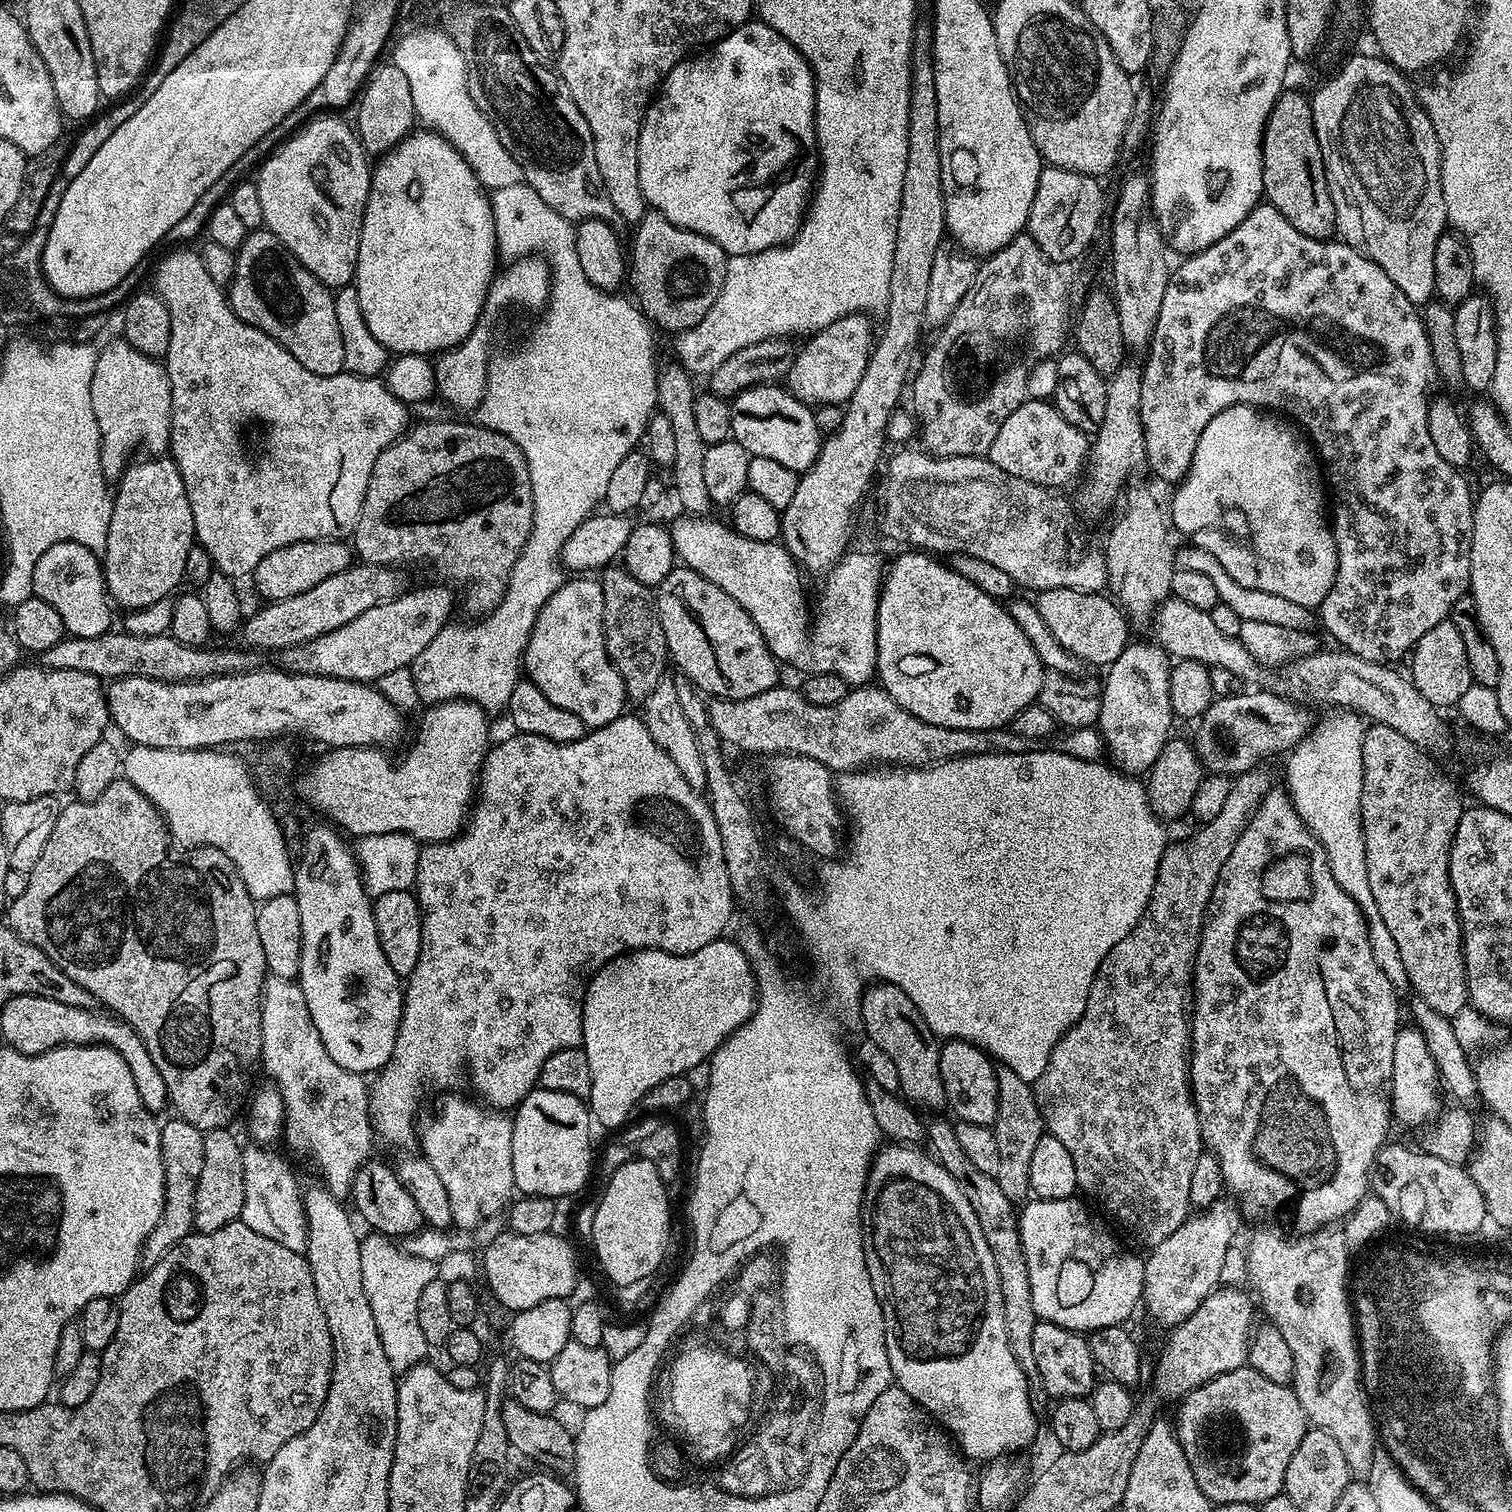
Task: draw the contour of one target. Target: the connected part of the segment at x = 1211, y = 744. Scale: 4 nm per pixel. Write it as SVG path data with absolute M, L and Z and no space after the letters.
M1240 692L1237 696L1220 696L1213 699L1212 705L1199 717L1194 747L1200 755L1200 762L1209 773L1235 778L1242 772L1251 772L1259 760L1272 756L1275 752L1295 748L1314 726L1314 716L1290 700L1283 700L1276 692Z

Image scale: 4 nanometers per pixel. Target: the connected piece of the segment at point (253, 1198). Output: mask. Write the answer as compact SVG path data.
M264 1146L251 1147L244 1148L244 1197L240 1219L250 1230L274 1238L274 1242L282 1242L282 1246L290 1250L307 1253L308 1219L304 1213L302 1187L282 1157L268 1152L272 1150Z

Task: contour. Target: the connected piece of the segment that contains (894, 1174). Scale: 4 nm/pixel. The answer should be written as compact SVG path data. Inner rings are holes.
M893 1142L887 1146L877 1151L876 1158L868 1169L868 1184L864 1188L864 1211L860 1214L860 1226L864 1230L864 1257L870 1282L874 1286L874 1294L884 1315L886 1354L890 1358L895 1387L906 1390L906 1394L910 1394L910 1398L914 1398L914 1402L937 1424L947 1429L959 1451L969 1461L999 1461L1007 1457L1004 1456L1007 1452L1016 1452L1035 1438L1036 1412L1032 1409L1032 1396L1028 1393L1030 1381L1026 1374L1022 1374L1022 1366L1018 1364L1018 1358L1014 1358L1014 1350L1010 1350L1010 1342L1006 1338L1006 1322L1002 1318L1002 1290L998 1286L998 1266L994 1266L994 1254L990 1254L990 1246L986 1246L986 1234L982 1234L980 1223L966 1194L962 1194L958 1182L950 1178L950 1174L940 1165L939 1160L933 1160L927 1151L919 1152L921 1149L916 1146Z

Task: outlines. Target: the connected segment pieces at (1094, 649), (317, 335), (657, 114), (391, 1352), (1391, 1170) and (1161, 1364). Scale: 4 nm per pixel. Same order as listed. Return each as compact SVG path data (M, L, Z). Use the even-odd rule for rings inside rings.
M1048 588L1045 592L1035 593L1034 603L1038 614L1042 614L1046 621L1050 634L1054 634L1062 647L1077 656L1085 665L1110 665L1130 643L1130 621L1119 603L1107 595L1074 588Z
M267 230L249 231L248 237L242 242L242 246L236 252L236 265L232 271L232 279L226 288L228 305L250 326L270 334L306 370L310 370L319 376L336 376L344 371L342 362L342 334L338 330L338 316L334 314L334 302L336 301L333 289L327 288L302 262L298 262L292 253L273 232Z
M749 22L741 28L736 28L719 41L711 52L712 56L693 55L681 60L668 71L668 75L659 85L660 97L657 100L655 97L649 103L644 114L644 122L640 125L637 150L638 182L641 183L642 194L647 203L671 224L677 224L680 228L710 238L719 248L723 248L729 257L753 256L756 252L779 248L795 240L808 211L810 197L818 180L818 152L812 147L816 143L816 78L798 49L781 33L763 22Z
M379 1234L365 1235L360 1241L362 1254L362 1286L366 1290L366 1299L370 1301L370 1314L374 1314L374 1326L378 1328L378 1338L382 1340L382 1350L386 1350L386 1358L393 1372L403 1374L409 1372L415 1364L425 1363L430 1346L422 1329L418 1326L418 1298L422 1289L429 1282L438 1279L437 1262L427 1261L404 1252L403 1247L395 1239Z
M1389 1142L1376 1156L1376 1165L1372 1168L1370 1177L1371 1191L1391 1210L1397 1221L1404 1220L1412 1215L1413 1225L1422 1230L1436 1229L1447 1232L1467 1232L1481 1225L1481 1221L1488 1216L1486 1198L1482 1196L1482 1190L1474 1182L1467 1167L1451 1164L1442 1158L1432 1157L1428 1152L1407 1148L1404 1144Z
M1224 1287L1213 1289L1199 1304L1198 1310L1169 1333L1170 1338L1154 1370L1156 1397L1181 1399L1207 1381L1247 1363L1248 1346L1254 1328L1253 1297L1236 1288Z

